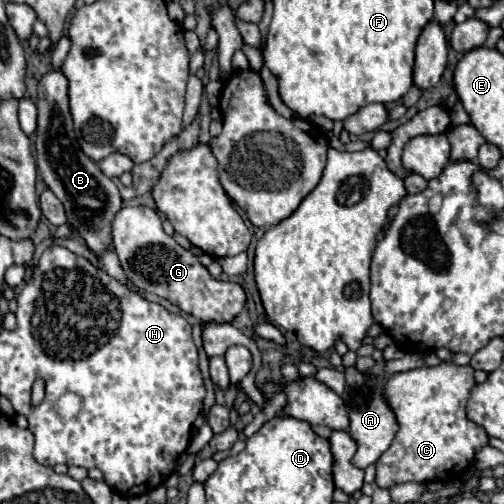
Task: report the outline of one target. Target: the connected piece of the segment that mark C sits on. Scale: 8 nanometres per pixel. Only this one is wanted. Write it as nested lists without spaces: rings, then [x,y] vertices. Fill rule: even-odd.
[[[442,362],[434,368],[416,368],[408,372],[398,372],[388,378],[384,396],[388,406],[392,408],[398,432],[390,448],[378,458],[376,462],[376,484],[380,488],[392,488],[402,482],[446,482],[462,474],[482,446],[488,444],[488,434],[474,422],[466,418],[466,400],[470,390],[476,386],[474,382],[474,368],[472,366],[454,366],[450,362]]]

